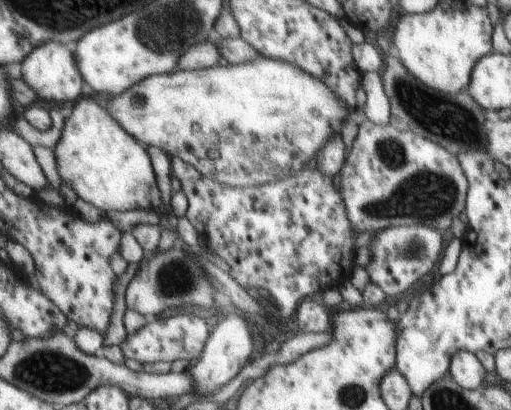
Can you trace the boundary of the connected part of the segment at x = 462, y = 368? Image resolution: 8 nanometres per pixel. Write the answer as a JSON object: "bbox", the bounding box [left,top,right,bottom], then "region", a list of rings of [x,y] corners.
{"bbox":[450,351,485,390],"region":[[[456,351],[450,362],[450,377],[460,388],[474,390],[480,386],[485,371],[475,355],[468,351]]]}

